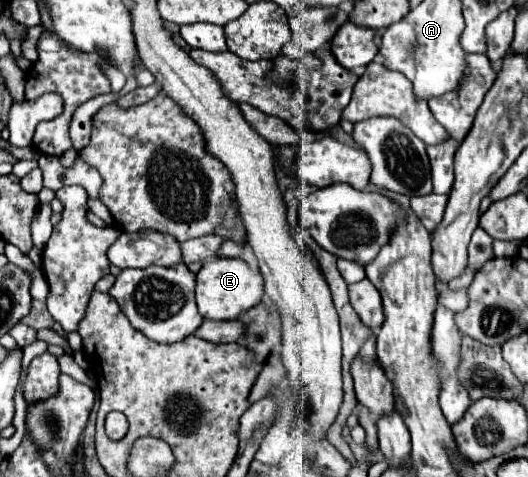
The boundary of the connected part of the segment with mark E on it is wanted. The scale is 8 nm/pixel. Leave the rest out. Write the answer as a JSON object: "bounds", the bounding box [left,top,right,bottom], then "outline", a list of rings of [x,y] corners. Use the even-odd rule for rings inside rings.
{"bounds":[196,258,264,320],"outline":[[[212,258],[202,264],[196,276],[196,304],[206,320],[232,320],[256,306],[264,296],[264,278],[260,270],[250,268],[242,258]]]}

